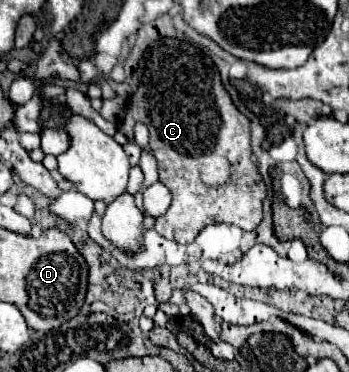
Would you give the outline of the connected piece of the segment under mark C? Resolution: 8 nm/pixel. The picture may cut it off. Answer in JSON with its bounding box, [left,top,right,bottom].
[119,37,267,243]

